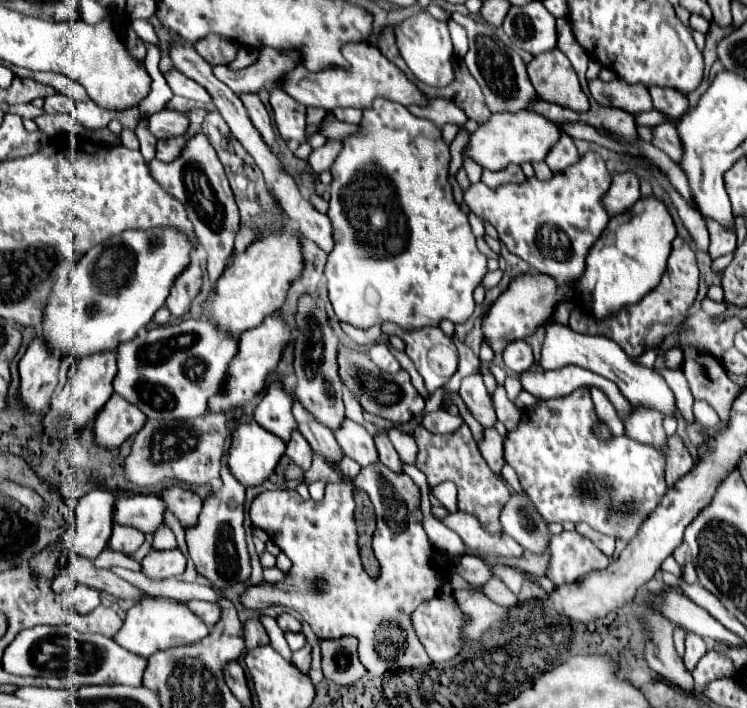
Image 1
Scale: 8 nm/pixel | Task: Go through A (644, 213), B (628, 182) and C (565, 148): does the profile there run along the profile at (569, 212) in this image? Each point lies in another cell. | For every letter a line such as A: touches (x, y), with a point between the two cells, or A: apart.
A: touches (590, 249)
B: touches (604, 195)
C: touches (568, 166)

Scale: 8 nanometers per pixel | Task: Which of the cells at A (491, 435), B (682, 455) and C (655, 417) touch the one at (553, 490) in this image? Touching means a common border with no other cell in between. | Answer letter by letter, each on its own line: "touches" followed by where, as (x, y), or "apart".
A: touches (503, 449)
B: touches (664, 469)
C: touches (643, 443)

